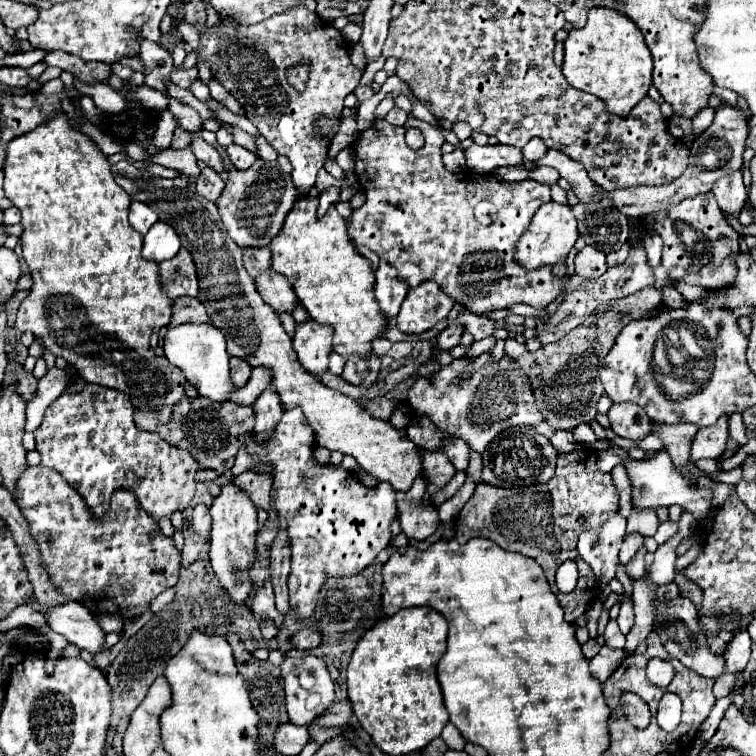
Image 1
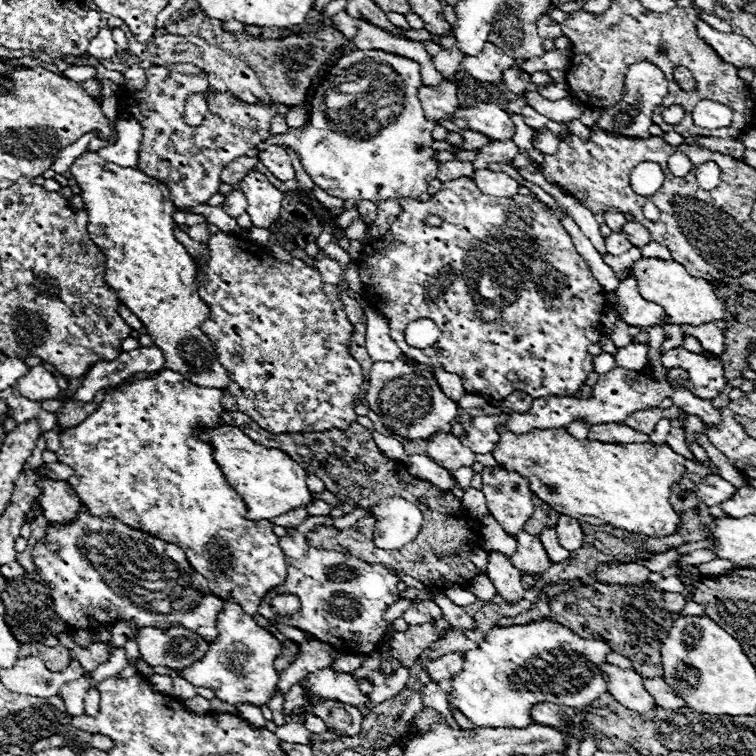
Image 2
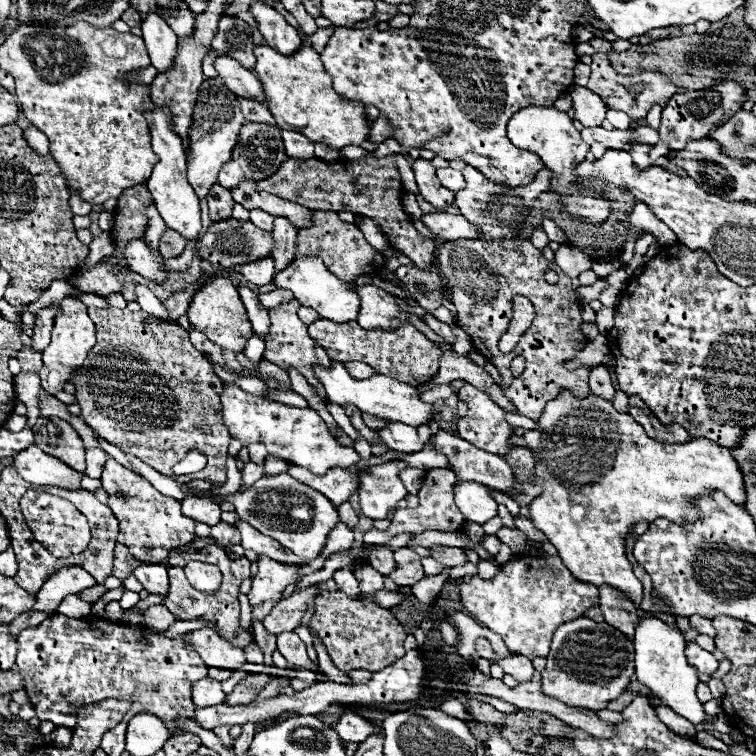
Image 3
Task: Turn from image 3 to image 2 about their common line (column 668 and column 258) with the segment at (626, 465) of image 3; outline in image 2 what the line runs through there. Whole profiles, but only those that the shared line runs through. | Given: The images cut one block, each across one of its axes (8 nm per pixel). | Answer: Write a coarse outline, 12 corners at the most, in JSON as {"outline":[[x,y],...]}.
{"outline":[[236,426],[202,432],[250,520],[312,504],[308,472]]}

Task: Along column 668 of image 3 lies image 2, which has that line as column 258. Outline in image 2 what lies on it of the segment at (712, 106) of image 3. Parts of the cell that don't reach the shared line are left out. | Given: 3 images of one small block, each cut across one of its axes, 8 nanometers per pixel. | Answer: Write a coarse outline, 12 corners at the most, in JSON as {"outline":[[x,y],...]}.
{"outline":[[146,70],[120,92],[142,126],[140,170],[178,210],[218,192],[222,170],[270,138],[272,102],[206,94],[208,76]]}

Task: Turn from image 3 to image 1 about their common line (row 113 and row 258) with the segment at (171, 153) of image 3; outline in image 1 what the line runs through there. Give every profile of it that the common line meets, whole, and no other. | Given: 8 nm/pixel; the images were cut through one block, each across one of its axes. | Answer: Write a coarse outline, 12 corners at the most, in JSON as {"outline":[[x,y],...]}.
{"outline":[[156,222],[144,236],[142,256],[170,260],[180,238],[166,222]]}

